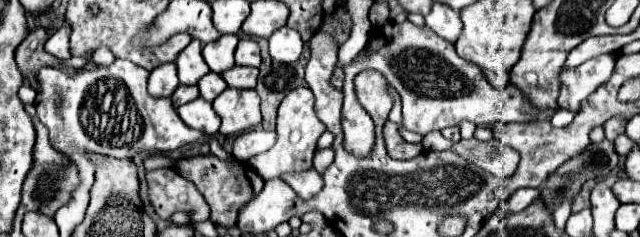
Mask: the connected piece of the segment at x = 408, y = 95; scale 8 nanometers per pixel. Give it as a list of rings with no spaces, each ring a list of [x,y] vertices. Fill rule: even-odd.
[[[387,22],[379,34],[369,38],[373,54],[365,60],[353,60],[345,68],[345,104],[343,104],[343,132],[345,148],[355,156],[371,153],[375,141],[375,126],[369,114],[357,100],[353,78],[363,70],[379,70],[387,82],[399,92],[403,102],[403,124],[421,136],[443,130],[445,126],[459,126],[463,120],[477,126],[495,122],[531,122],[539,116],[551,118],[555,110],[537,110],[521,90],[509,84],[505,90],[497,90],[481,72],[477,64],[471,64],[457,56],[455,46],[437,36],[427,26],[415,26],[411,22],[395,24]]]

